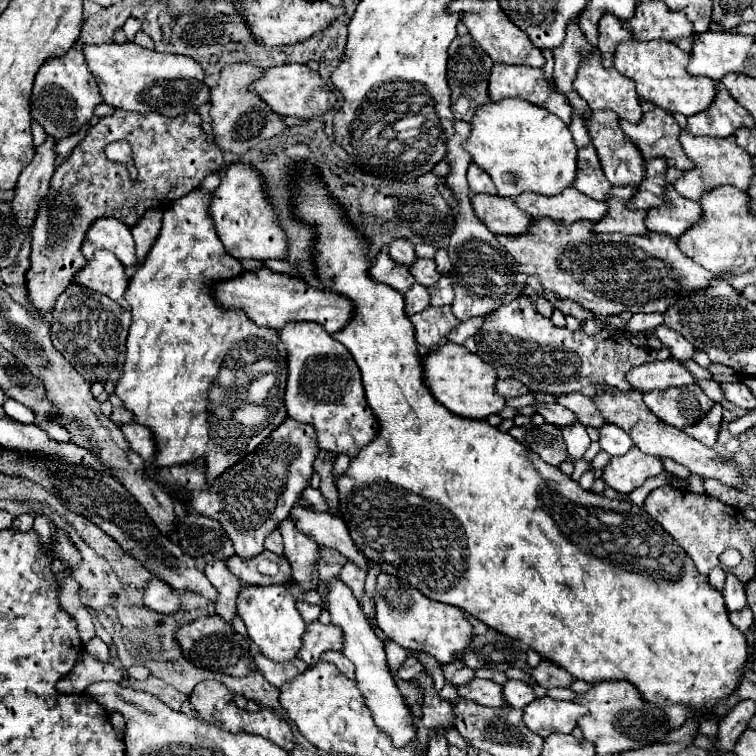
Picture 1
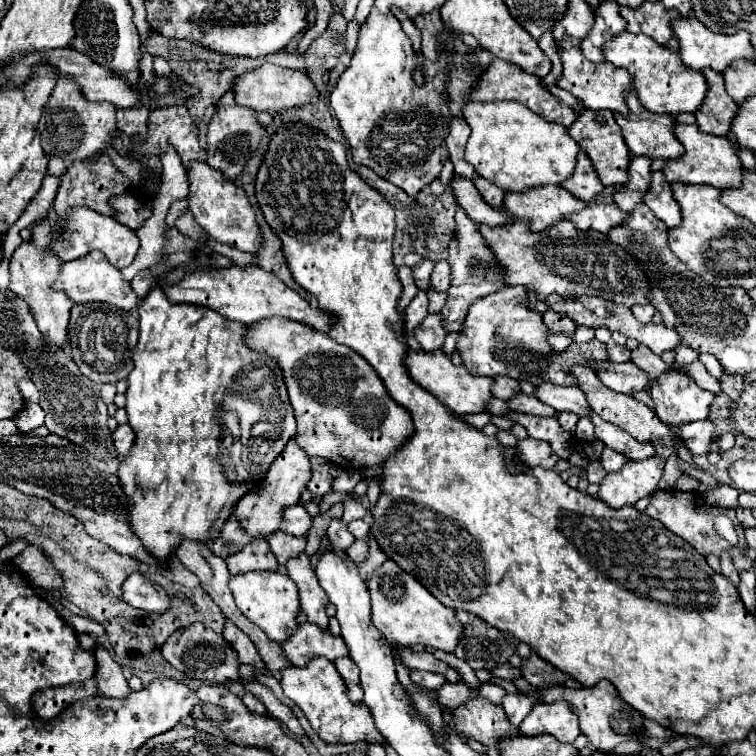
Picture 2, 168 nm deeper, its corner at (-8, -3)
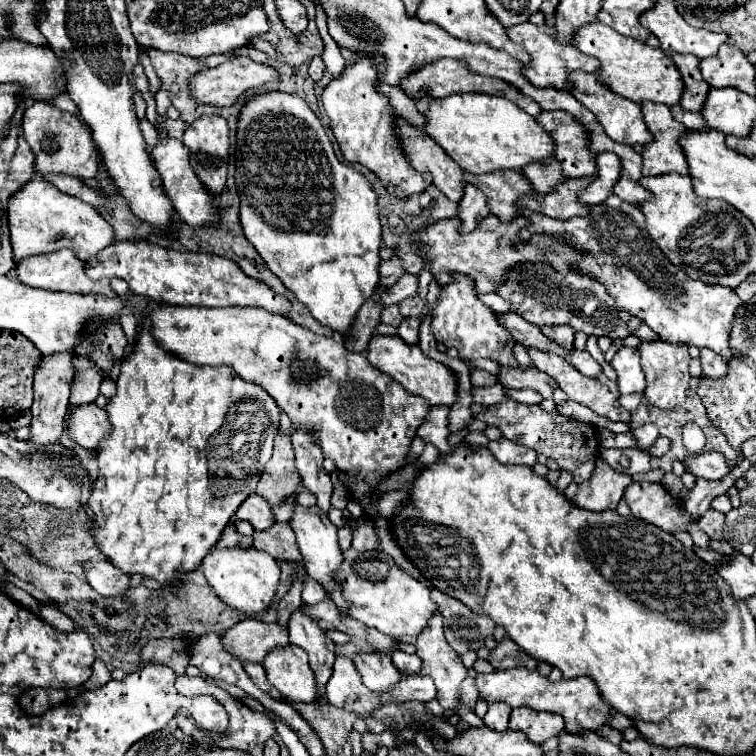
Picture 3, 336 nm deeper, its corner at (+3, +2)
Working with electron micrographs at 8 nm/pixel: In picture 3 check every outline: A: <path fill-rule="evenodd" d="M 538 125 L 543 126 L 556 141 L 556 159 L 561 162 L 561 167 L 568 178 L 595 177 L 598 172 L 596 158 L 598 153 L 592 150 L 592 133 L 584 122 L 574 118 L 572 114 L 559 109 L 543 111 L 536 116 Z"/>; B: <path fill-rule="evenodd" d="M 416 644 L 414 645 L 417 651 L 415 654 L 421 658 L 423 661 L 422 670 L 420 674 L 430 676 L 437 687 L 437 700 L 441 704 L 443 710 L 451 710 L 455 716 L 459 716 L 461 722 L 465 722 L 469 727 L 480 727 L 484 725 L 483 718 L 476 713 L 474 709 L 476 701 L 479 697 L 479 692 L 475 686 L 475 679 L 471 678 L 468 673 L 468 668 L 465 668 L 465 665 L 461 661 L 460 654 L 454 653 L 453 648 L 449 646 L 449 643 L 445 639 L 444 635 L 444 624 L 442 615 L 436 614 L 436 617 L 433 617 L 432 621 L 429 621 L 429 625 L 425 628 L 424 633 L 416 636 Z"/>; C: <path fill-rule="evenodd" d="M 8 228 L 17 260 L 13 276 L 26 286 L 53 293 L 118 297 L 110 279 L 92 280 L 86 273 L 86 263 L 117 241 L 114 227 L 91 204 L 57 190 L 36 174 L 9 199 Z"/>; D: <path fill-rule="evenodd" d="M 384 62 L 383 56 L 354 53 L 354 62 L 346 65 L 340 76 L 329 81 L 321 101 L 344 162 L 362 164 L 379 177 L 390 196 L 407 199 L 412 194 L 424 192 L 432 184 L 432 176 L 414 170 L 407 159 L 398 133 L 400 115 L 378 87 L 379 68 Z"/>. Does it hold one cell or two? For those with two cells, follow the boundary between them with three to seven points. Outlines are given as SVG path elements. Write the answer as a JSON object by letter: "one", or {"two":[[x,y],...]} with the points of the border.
{"A":"one","B":{"two":[[468,675],[460,690],[462,699],[473,707]]},"C":{"two":[[17,261],[22,257],[50,253],[58,249],[67,248],[86,262]]},"D":"one"}

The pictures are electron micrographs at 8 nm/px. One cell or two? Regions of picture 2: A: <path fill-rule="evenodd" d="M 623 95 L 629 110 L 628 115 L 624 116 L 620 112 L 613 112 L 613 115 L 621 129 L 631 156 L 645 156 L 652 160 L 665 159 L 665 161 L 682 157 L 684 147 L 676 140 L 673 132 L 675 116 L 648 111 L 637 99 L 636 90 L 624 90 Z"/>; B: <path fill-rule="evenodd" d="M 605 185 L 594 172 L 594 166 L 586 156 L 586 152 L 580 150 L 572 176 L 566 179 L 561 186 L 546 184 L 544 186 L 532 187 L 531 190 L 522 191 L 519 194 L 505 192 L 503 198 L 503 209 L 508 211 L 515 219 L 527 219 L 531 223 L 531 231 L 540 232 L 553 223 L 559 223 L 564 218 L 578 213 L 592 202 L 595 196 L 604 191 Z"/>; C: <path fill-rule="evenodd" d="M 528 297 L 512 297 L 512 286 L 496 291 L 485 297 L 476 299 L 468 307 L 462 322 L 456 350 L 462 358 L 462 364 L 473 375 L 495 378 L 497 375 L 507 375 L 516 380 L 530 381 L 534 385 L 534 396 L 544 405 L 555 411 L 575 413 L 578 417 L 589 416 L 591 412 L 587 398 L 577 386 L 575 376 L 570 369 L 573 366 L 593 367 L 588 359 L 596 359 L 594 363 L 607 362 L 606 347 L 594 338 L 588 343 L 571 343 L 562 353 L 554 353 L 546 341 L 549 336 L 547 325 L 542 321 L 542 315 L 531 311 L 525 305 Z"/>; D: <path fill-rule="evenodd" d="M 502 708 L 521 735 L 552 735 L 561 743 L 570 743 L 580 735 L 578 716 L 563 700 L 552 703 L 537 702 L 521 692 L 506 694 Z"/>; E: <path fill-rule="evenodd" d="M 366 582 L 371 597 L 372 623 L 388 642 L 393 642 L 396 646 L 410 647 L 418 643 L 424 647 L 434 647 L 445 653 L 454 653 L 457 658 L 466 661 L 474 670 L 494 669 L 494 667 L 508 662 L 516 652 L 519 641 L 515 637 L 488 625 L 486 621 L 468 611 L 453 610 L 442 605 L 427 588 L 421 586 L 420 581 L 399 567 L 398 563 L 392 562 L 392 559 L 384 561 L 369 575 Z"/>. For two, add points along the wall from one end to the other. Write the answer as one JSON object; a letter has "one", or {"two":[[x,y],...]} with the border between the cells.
{"A":"one","B":{"two":[[560,186],[574,196],[587,203]]},"C":{"two":[[535,386],[539,382],[544,381],[576,386]]},"D":{"two":[[536,701],[527,714],[517,727]]},"E":{"two":[[455,610],[455,618],[461,624],[462,630],[453,652]]}}

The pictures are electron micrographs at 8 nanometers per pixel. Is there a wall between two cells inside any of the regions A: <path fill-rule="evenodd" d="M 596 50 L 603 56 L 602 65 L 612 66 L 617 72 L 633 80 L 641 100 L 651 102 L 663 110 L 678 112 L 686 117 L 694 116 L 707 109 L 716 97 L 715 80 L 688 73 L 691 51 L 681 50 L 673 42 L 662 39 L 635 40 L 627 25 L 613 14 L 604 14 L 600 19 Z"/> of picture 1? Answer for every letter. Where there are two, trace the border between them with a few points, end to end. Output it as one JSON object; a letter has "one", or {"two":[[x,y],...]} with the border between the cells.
{"A":{"two":[[633,39],[625,39],[615,48],[612,66]]}}

